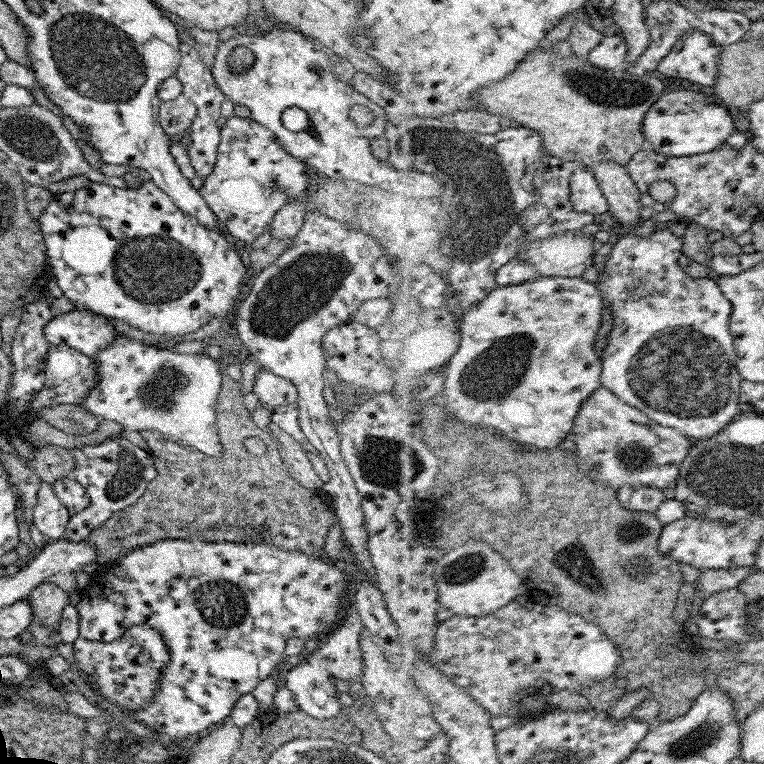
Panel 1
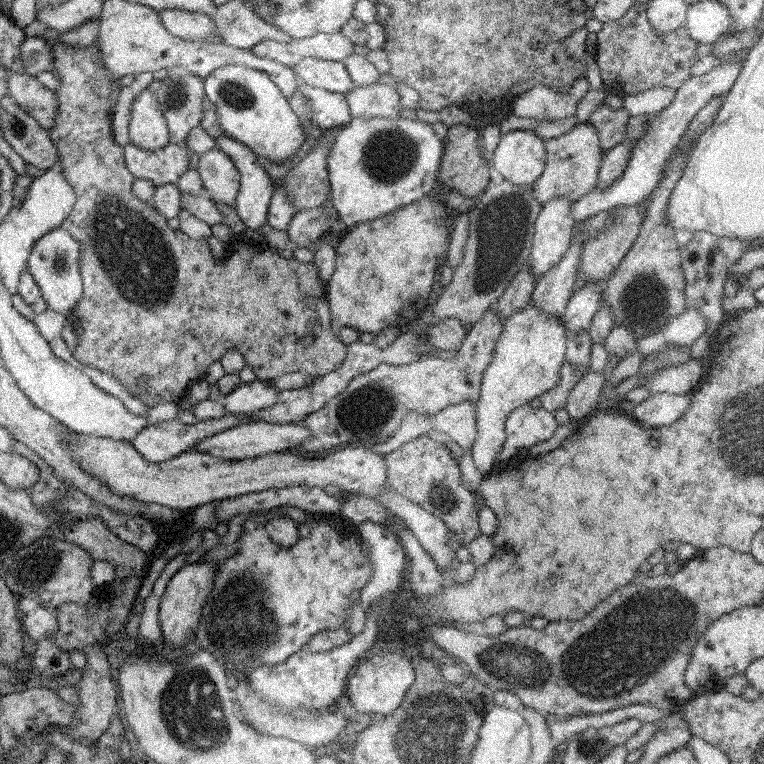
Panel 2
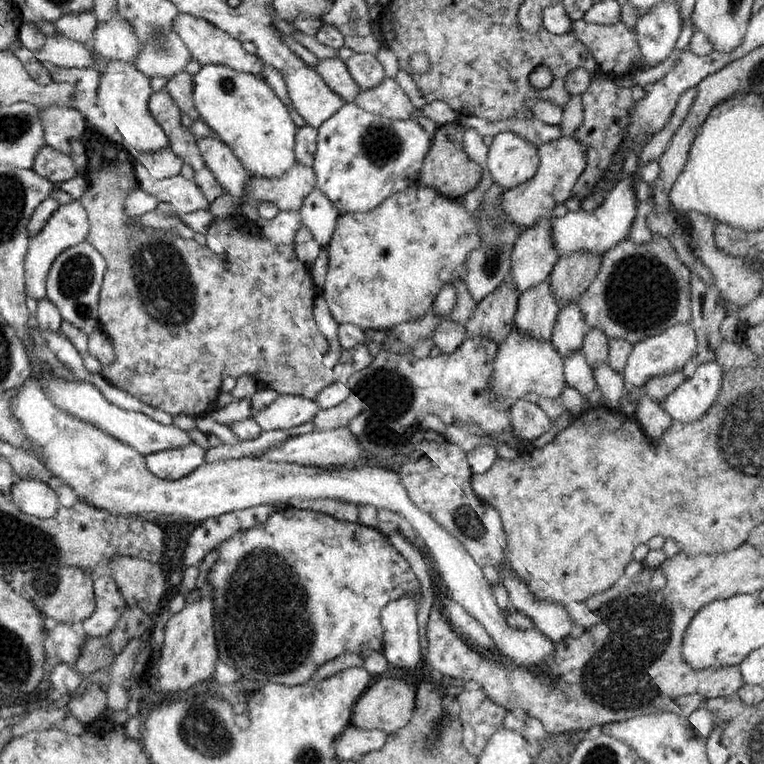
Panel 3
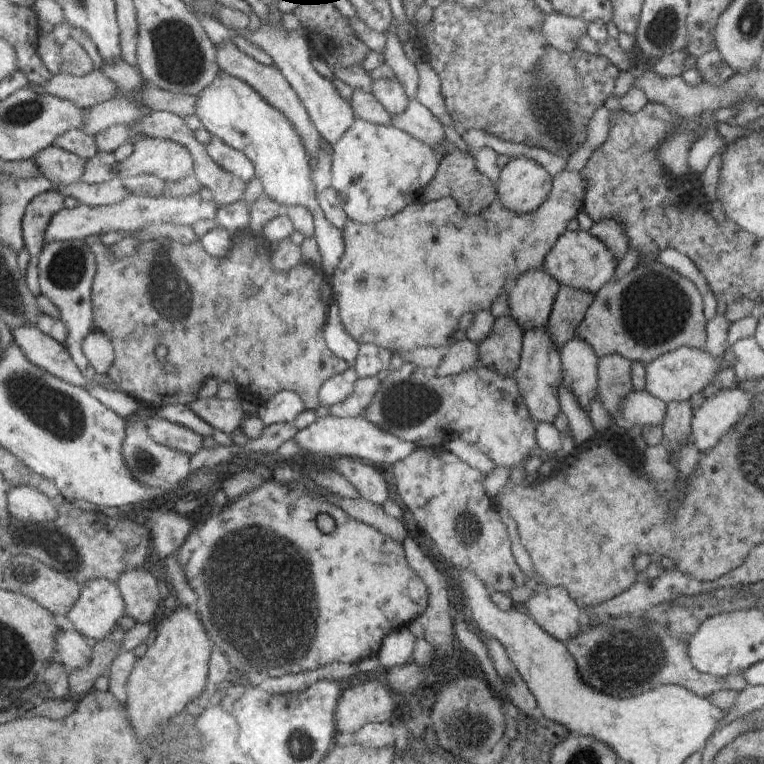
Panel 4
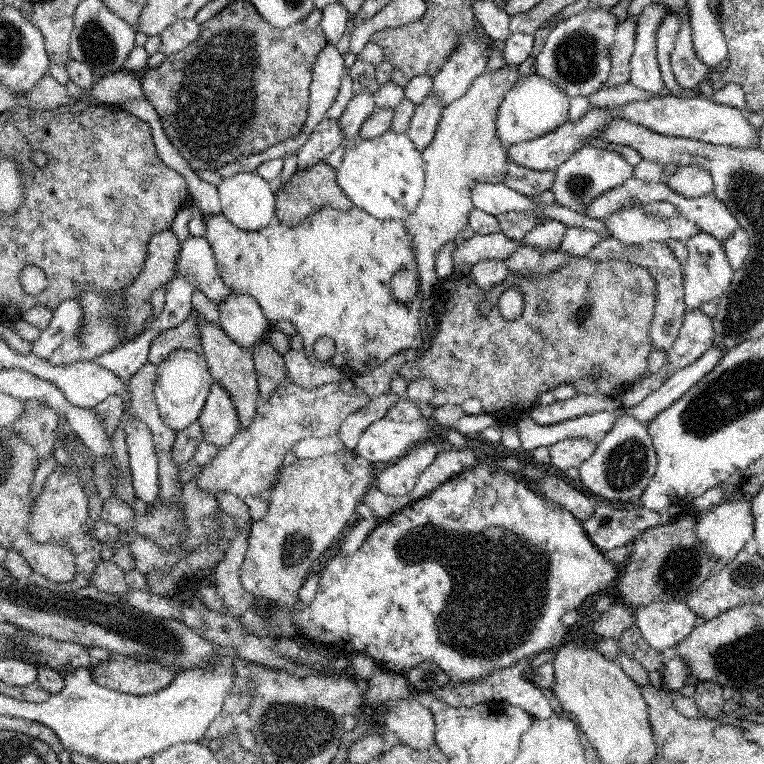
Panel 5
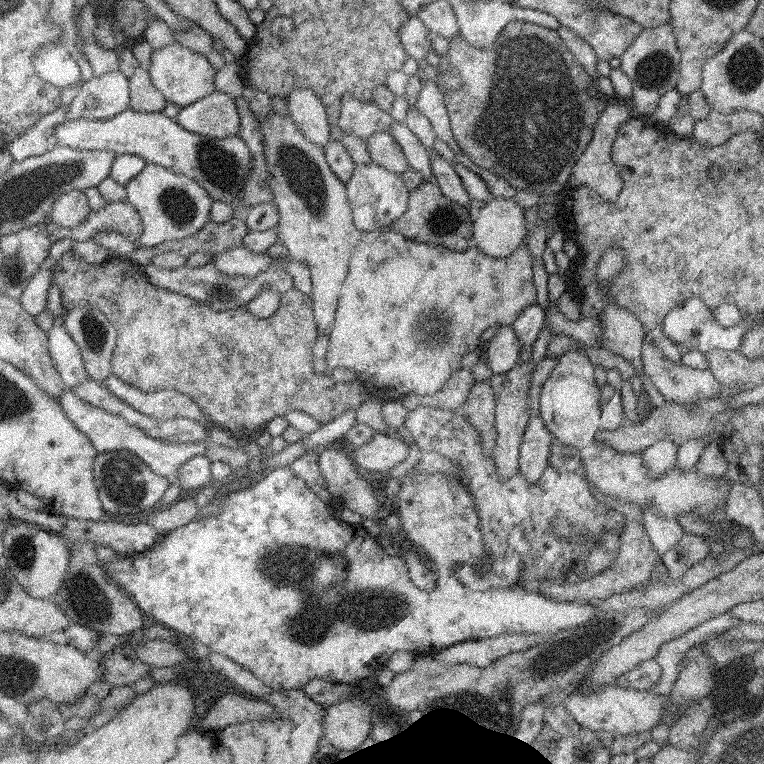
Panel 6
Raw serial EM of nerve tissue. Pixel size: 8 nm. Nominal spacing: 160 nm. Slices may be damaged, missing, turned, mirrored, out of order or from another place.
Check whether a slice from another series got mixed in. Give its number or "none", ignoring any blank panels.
1

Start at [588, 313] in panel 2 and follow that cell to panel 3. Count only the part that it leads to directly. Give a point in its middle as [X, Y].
[569, 336]

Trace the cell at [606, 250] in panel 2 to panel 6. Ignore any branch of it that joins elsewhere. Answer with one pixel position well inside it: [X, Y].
[512, 413]

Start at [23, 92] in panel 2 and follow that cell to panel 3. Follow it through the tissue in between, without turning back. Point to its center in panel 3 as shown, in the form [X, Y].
[63, 124]

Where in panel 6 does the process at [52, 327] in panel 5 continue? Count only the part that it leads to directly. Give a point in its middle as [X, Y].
[694, 325]

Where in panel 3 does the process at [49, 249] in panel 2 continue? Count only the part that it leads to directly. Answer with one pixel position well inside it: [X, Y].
[75, 281]

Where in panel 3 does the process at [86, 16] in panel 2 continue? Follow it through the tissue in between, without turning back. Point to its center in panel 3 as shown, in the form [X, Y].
[80, 28]

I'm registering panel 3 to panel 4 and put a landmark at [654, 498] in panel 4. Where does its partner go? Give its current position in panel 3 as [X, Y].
[644, 488]

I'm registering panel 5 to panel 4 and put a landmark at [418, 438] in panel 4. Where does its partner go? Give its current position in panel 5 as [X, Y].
[345, 438]

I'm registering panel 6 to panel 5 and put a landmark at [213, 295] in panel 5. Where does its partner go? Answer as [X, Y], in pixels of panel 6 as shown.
[540, 306]

